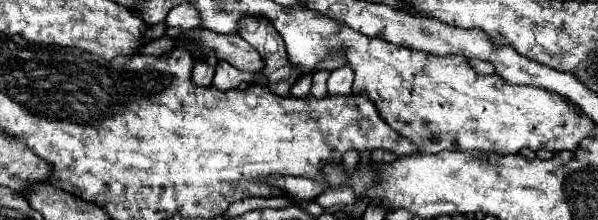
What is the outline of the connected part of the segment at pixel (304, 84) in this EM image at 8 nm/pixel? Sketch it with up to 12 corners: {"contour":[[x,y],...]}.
{"contour":[[312,74],[300,76],[290,94],[303,98],[309,95]]}

